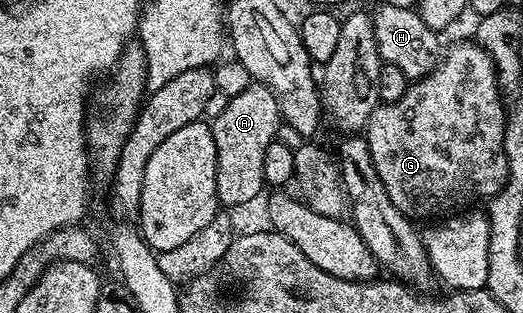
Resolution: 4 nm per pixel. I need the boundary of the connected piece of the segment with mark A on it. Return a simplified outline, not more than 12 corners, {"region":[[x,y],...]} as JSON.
{"region":[[253,84],[211,119],[216,200],[244,206],[266,190],[278,100]]}

